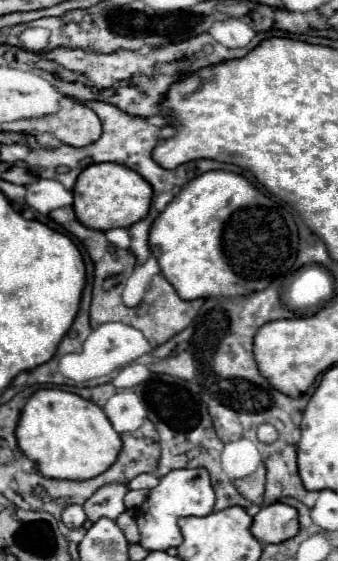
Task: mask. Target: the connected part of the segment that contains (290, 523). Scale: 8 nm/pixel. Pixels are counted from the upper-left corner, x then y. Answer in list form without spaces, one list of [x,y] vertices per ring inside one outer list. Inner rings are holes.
[[[272,503],[252,517],[250,531],[262,545],[282,543],[298,533],[298,513],[290,505]]]

